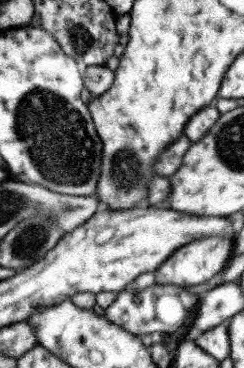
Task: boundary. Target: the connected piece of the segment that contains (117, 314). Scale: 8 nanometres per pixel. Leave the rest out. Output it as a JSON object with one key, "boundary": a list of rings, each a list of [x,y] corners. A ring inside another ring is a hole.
{"boundary":[[[154,282],[141,290],[119,291],[113,302],[103,310],[103,317],[129,334],[136,336],[153,334],[159,337],[161,332],[175,332],[179,329],[191,308],[197,307],[199,301],[201,301],[200,294],[189,294],[180,287]]]}

